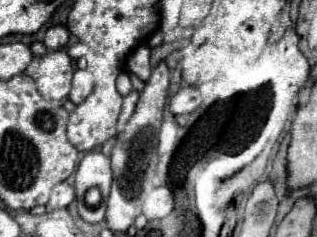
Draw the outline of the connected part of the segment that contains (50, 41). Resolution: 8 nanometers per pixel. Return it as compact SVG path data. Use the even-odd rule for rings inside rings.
M52 26L46 30L46 36L44 36L44 46L48 50L60 50L68 44L68 38L70 38L70 32L66 26Z

